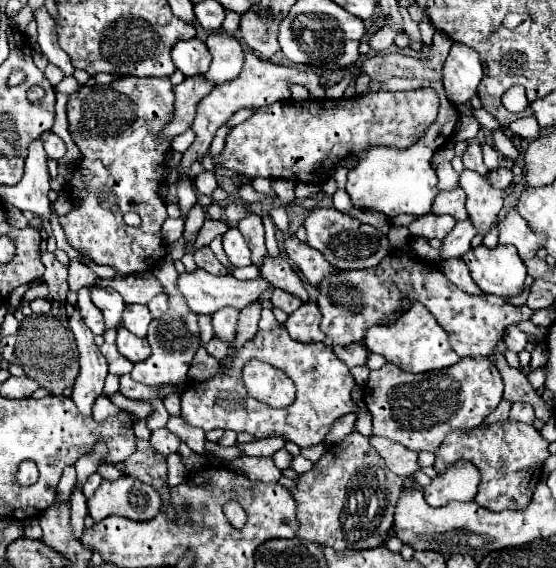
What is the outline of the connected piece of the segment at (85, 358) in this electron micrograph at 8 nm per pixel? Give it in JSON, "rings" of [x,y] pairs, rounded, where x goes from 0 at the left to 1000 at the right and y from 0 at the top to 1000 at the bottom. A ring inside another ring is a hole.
{"rings":[[[137,544],[126,558],[126,579],[137,597],[140,611],[140,639],[144,639],[144,660],[137,667],[129,706],[144,720],[147,731],[165,731],[165,710],[173,699],[187,692],[187,667],[194,660],[194,639],[183,629],[180,614],[169,607],[169,590],[158,583],[158,576],[147,565],[144,548]]]}

